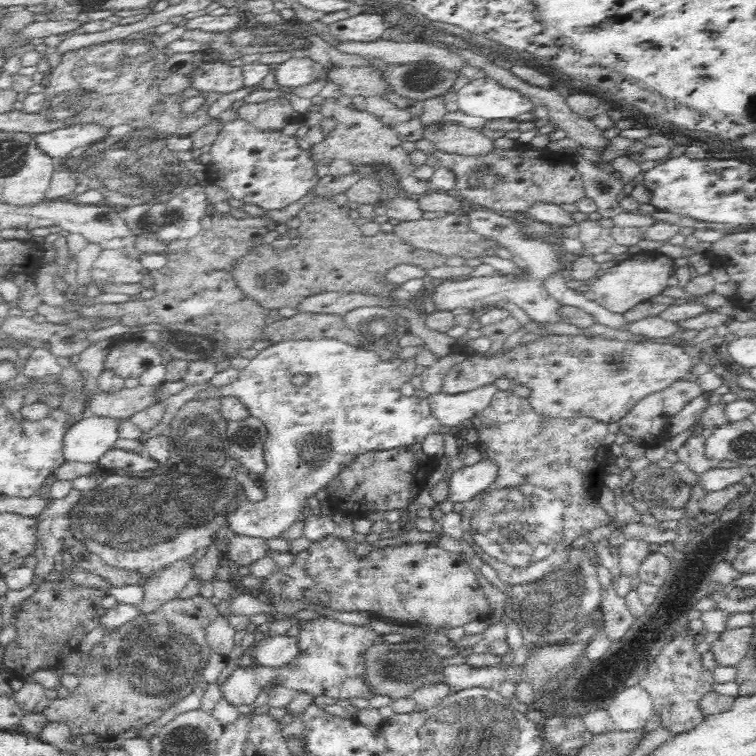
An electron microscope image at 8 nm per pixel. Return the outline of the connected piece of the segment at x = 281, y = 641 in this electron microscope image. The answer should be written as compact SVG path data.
M286 633L257 636L252 645L256 656L254 665L264 668L282 668L299 653L298 638L290 637Z

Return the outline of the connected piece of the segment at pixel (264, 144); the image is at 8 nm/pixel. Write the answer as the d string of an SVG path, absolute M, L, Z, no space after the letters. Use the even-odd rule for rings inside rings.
M238 117L220 128L209 154L211 161L203 167L207 181L224 188L232 198L256 204L265 211L282 210L298 202L320 179L309 152L298 147L294 136L286 136L280 130L257 129Z

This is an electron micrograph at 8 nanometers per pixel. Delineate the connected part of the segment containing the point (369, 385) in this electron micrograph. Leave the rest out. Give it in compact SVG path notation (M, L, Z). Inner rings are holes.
M336 338L286 339L259 350L238 378L231 384L214 386L211 383L198 390L192 401L202 403L211 399L234 397L242 403L266 427L267 437L263 442L262 456L266 463L259 480L262 480L262 500L244 500L235 512L228 516L230 535L254 536L258 538L281 538L284 532L297 521L303 521L310 498L324 490L334 478L346 470L359 454L377 450L394 450L400 446L421 443L430 434L439 433L441 424L430 412L424 396L404 396L400 388L412 378L416 358L428 346L418 345L414 356L382 360L375 350L364 350L350 346ZM294 376L306 376L302 384L294 384Z

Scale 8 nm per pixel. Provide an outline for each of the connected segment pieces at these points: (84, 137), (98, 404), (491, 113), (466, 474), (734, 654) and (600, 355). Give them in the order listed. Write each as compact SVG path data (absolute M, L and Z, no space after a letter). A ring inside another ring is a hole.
M75 123L33 135L36 146L50 158L62 158L79 146L102 140L108 132L97 124Z
M164 384L154 387L139 385L132 389L125 388L116 395L106 395L101 392L91 401L92 411L102 418L129 419L137 412L162 403L163 386Z
M490 78L471 80L461 88L458 96L460 112L486 120L515 119L535 108L531 99L514 89L498 86Z
M481 457L471 466L454 471L450 478L449 499L465 503L478 496L498 478L498 461L492 457Z
M751 627L722 631L710 648L718 665L737 665L746 656L752 636L753 629Z
M560 335L558 338L539 338L535 342L527 345L517 345L516 348L506 352L505 354L499 353L492 357L476 356L474 360L468 360L460 366L456 366L454 370L449 373L448 378L444 382L443 393L455 396L463 393L468 393L476 390L477 388L482 388L490 382L494 382L499 377L507 377L510 381L516 381L518 385L528 387L532 390L532 394L529 400L532 403L532 407L536 409L538 414L542 414L548 417L569 417L569 416L587 416L596 417L606 424L609 422L617 422L620 420L636 403L638 403L642 398L648 396L648 394L653 394L659 392L660 390L665 390L668 386L674 384L674 382L680 381L686 374L690 373L694 363L694 358L686 353L683 347L676 344L662 344L654 342L630 342L630 341L618 341L614 339L603 338L602 336L595 336L588 338L582 335L568 336Z

